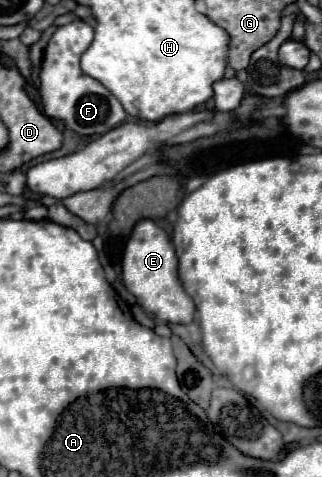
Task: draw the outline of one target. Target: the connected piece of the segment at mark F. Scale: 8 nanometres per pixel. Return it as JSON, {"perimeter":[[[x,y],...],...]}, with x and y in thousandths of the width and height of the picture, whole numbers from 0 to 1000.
{"perimeter":[[[233,42],[177,59],[177,67],[140,96],[140,134],[127,130],[121,147],[121,205],[134,239],[165,252],[189,252],[208,273],[245,285],[326,281],[394,247],[376,214],[314,172],[258,155],[258,147],[245,143],[245,122],[283,88],[289,59],[258,42]]]}

